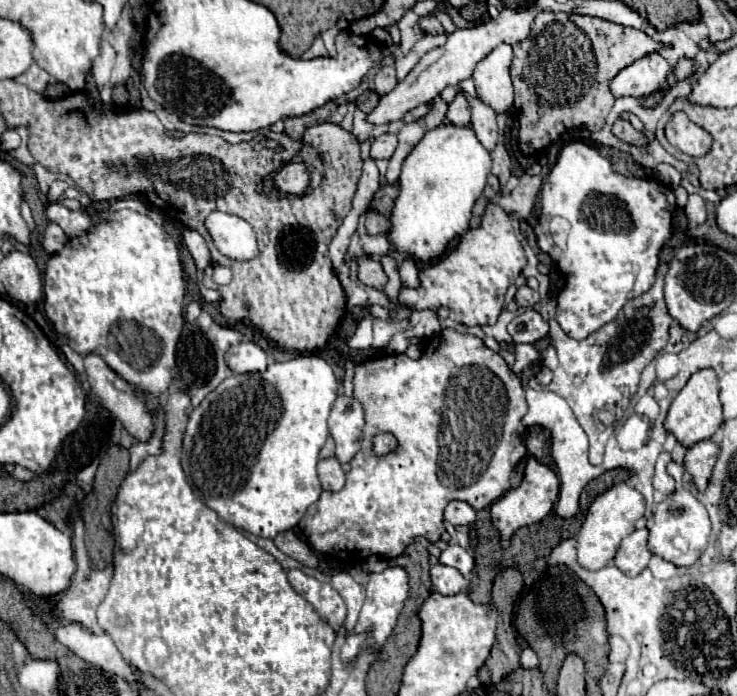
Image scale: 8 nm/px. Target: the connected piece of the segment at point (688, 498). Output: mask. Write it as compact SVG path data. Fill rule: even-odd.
M677 490L667 496L655 510L655 524L649 530L649 548L653 554L673 562L675 566L691 566L707 548L707 540L711 534L711 522L703 504L689 492Z

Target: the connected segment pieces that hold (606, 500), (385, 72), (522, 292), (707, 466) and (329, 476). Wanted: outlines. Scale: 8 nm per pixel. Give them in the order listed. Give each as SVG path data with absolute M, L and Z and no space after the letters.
M629 479L599 494L589 506L587 518L581 524L581 530L577 532L579 564L587 570L599 570L607 566L615 558L621 540L635 530L635 522L643 516L643 512L645 512L645 498L630 485Z
M385 62L377 72L375 72L375 92L379 96L385 96L387 92L391 92L397 86L397 78L395 78L395 66L391 62Z
M521 286L521 288L517 288L517 292L515 292L515 302L517 302L517 306L519 308L533 308L533 304L537 304L537 300L539 300L539 296L537 296L537 292L535 290L531 290L529 286Z
M703 440L697 442L693 448L687 448L685 452L685 470L691 474L693 484L697 486L699 492L703 492L703 488L707 488L707 482L711 478L715 460L719 454L719 446L711 440Z
M325 458L317 462L317 474L321 480L323 490L341 490L345 484L345 472L341 468L341 464L335 458Z

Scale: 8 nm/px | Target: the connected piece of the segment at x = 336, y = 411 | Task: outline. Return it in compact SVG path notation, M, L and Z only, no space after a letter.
M339 396L329 414L329 432L335 440L335 458L339 462L349 462L361 446L363 440L363 408L355 398Z

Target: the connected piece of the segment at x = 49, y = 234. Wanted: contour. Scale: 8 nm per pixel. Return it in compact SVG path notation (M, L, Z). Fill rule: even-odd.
M49 224L47 226L47 230L45 230L45 240L43 240L43 248L49 252L49 254L55 254L55 252L59 252L63 246L65 246L65 242L67 242L67 236L65 236L65 232L57 226L57 224Z

